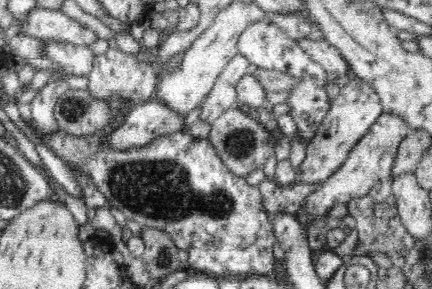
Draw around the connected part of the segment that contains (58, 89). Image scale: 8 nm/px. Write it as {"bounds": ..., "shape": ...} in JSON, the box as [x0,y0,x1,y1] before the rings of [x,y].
{"bounds":[31,78,69,135],"shape":[[[64,78],[50,79],[32,100],[31,127],[39,135],[52,135],[60,130],[54,117],[57,99],[69,88]]]}

